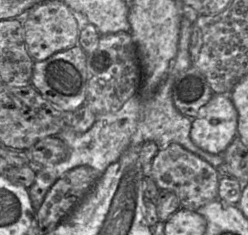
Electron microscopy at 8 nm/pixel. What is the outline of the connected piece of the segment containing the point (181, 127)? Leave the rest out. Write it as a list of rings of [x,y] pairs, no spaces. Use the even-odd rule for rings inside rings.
[[[182,16],[177,54],[169,72],[152,96],[142,98],[139,93],[128,99],[118,111],[96,115],[94,125],[85,133],[78,134],[69,126],[65,126],[56,135],[56,137],[66,144],[68,154],[59,163],[50,166],[35,167],[36,178],[28,189],[31,205],[35,212],[40,208],[50,187],[68,171],[79,166],[88,166],[96,170],[99,174],[103,174],[109,165],[120,158],[130,144],[143,145],[144,142],[152,141],[159,148],[166,148],[172,143],[177,143],[186,150],[201,157],[214,168],[224,163],[224,158],[221,154],[210,154],[198,148],[191,141],[190,131],[192,119],[182,115],[174,106],[172,99],[172,87],[175,78],[179,73],[191,66],[190,40],[192,24],[186,17]]]

